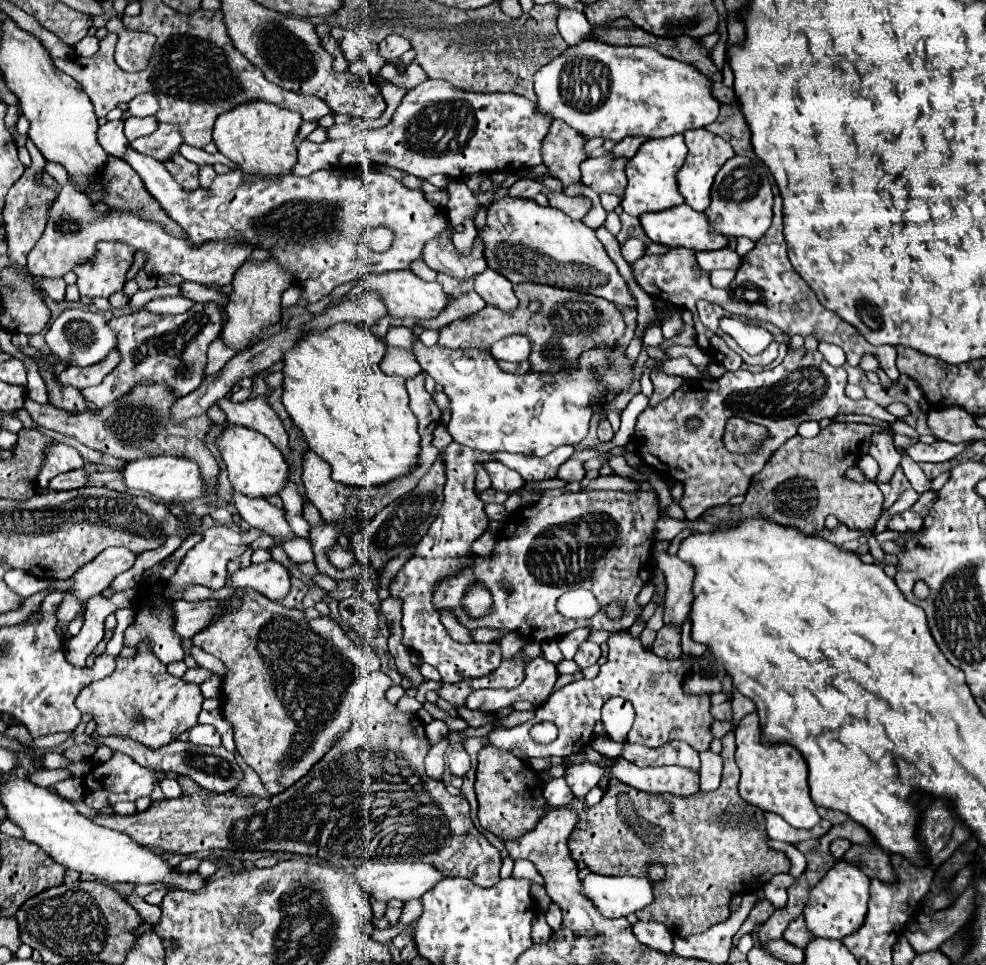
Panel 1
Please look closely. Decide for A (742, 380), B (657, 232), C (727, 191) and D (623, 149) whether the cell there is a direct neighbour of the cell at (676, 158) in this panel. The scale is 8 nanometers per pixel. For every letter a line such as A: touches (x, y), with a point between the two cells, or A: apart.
A: apart
B: touches (661, 210)
C: apart
D: touches (637, 150)

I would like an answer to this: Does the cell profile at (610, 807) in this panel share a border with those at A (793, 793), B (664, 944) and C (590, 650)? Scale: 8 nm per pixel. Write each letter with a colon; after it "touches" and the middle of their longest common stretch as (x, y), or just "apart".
A: touches (739, 777)
B: touches (659, 921)
C: apart

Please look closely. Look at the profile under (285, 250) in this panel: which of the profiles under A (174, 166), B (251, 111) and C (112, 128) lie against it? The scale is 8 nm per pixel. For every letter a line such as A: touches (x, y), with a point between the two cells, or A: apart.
A: touches (176, 181)
B: touches (262, 174)
C: touches (125, 150)

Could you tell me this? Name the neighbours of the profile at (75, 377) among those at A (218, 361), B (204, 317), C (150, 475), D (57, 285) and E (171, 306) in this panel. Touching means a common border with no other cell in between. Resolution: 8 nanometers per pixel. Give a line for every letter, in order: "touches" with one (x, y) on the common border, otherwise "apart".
A: apart
B: touches (108, 373)
C: apart
D: apart
E: apart

